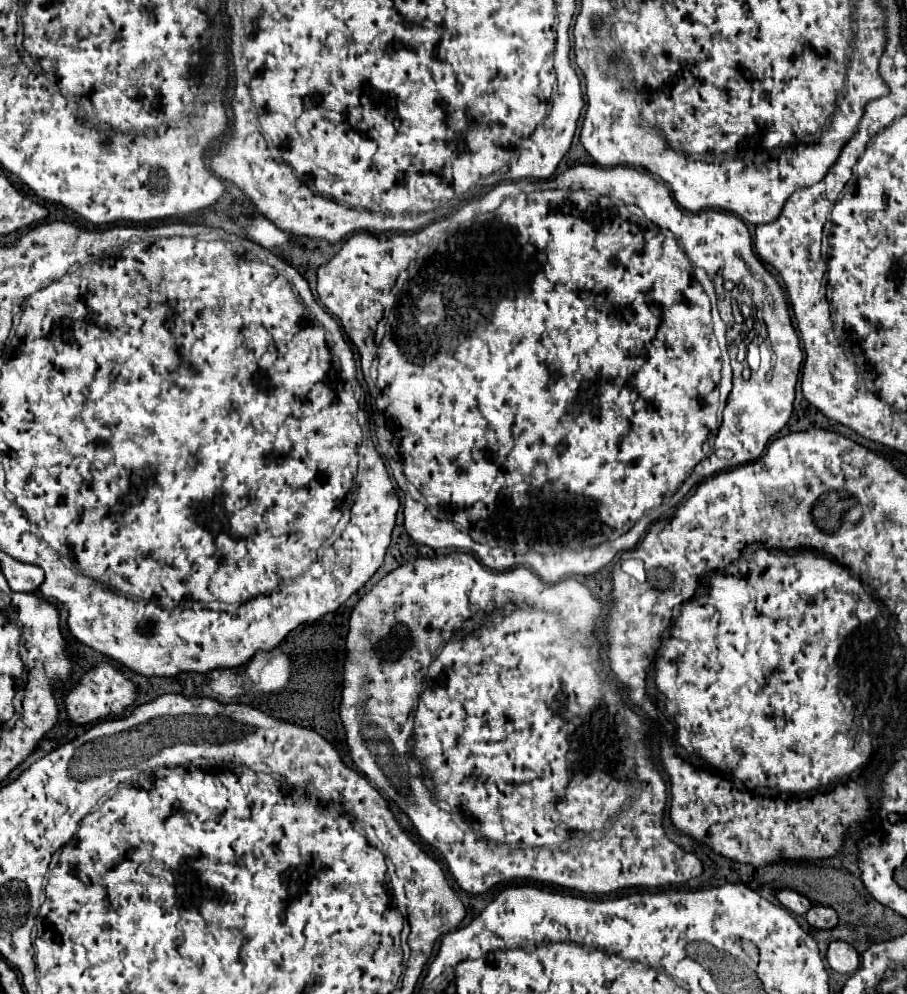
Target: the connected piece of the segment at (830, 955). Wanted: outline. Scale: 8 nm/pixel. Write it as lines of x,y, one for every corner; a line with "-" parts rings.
830,942
826,960
828,960
830,968
840,974
852,974
860,968
858,952
854,950
854,946
850,946
846,942

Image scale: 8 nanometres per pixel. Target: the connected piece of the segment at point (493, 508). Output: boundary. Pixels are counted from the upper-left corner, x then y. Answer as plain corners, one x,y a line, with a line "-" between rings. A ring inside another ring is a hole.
579,164
579,165
575,165
575,166
574,166
574,168
570,168
570,170
566,170
566,172
564,172
564,174
560,174
560,176
556,176
556,178
552,178
552,180
546,180
546,182
542,182
542,184
540,184
540,186
542,186
542,188
548,188
548,190
536,190
536,187
535,187
535,185
534,185
534,184
533,184
533,183
532,183
532,182
531,182
531,181
530,181
530,180
527,180
527,179
523,179
523,180
519,180
519,181
515,181
515,182
498,182
498,184
492,184
492,186
486,186
486,188
482,188
482,186
480,186
480,188
476,188
476,190
474,190
474,192
472,192
472,194
466,194
466,196
464,196
464,198
460,198
460,200
450,200
450,198
448,198
448,206
446,206
446,208
438,208
438,210
434,210
434,212
430,212
430,214
408,214
408,216
384,216
384,224
386,224
386,226
388,226
388,228
386,228
386,230
392,230
392,232
386,232
386,234
382,234
382,236
374,236
374,234
372,234
372,232
368,232
368,230
360,230
360,232
352,232
352,234
348,234
348,235
351,235
351,236
350,236
350,238
348,238
348,240
346,240
346,242
344,242
344,246
342,246
342,250
340,250
340,252
338,252
338,254
336,254
336,256
334,256
334,258
332,258
332,260
330,260
330,262
326,262
326,264
324,264
324,266
320,266
320,268
318,268
318,288
316,288
316,290
318,290
318,298
320,298
320,302
322,302
322,304
324,304
324,306
326,306
326,308
328,308
328,310
330,310
330,312
332,312
332,314
334,314
334,316
336,316
336,318
338,318
338,320
340,320
340,326
342,326
342,328
344,328
344,324
346,324
346,336
348,336
348,338
350,338
350,340
352,340
352,344
354,344
354,346
356,346
356,348
358,348
358,352
360,352
360,366
362,366
362,372
364,372
364,380
366,380
366,384
368,384
368,388
372,388
372,386
374,386
374,388
378,388
378,390
374,390
374,394
376,394
376,396
374,396
374,400
372,400
372,402
374,402
374,414
372,414
372,422
374,422
374,432
376,432
376,440
378,440
378,444
380,444
380,452
382,452
382,456
384,456
384,460
386,460
386,462
387,462
387,464
388,464
388,466
389,466
389,469
390,469
390,471
391,471
391,473
392,473
392,476
393,476
393,478
394,478
394,480
395,480
395,482
396,482
396,484
397,484
397,486
398,486
398,488
399,488
399,489
401,489
401,490
404,490
404,494
406,494
406,510
404,510
404,528
406,528
406,532
408,532
408,536
410,536
410,538
412,538
412,540
414,540
414,542
416,542
416,544
424,544
424,546
430,546
430,548
434,548
434,550
438,550
438,548
462,548
462,550
468,550
468,552
470,552
470,554
474,554
474,556
476,556
476,558
478,558
478,560
480,560
480,562
482,562
482,564
484,564
484,566
488,566
488,568
492,568
492,570
508,570
508,568
512,568
512,566
516,566
516,560
514,560
514,558
508,558
508,562
498,562
498,558
500,558
500,556
502,556
502,554
490,554
490,548
502,548
502,550
504,550
504,552
510,552
510,554
526,554
526,552
528,552
528,556
526,556
526,558
528,558
528,568
530,568
530,570
534,570
534,572
536,572
536,574
538,574
538,576
540,576
540,578
542,578
542,580
544,580
544,582
548,582
548,584
554,584
554,582
558,582
558,580
560,580
560,578
568,578
568,576
574,576
574,574
576,574
576,576
580,576
580,574
582,574
582,576
588,576
588,574
592,574
592,558
596,558
596,570
598,570
598,568
602,568
602,566
606,566
606,564
608,564
608,562
610,562
610,560
612,560
612,558
614,558
614,556
616,556
616,554
618,554
618,552
624,552
624,550
632,550
632,548
634,548
634,546
636,546
636,542
638,542
638,540
640,540
640,536
642,536
642,532
644,532
644,528
648,528
648,522
654,522
654,520
650,520
650,518
648,518
648,514
646,514
646,512
648,512
648,510
650,510
650,512
652,512
652,508
656,508
656,506
660,506
660,502
664,502
664,500
666,500
666,498
670,498
670,496
672,496
672,494
674,494
674,492
676,492
676,490
678,490
678,488
680,488
680,482
684,482
684,478
688,478
688,474
690,474
690,472
692,472
692,470
694,470
694,466
696,466
696,464
698,464
698,463
699,463
699,462
700,462
700,461
701,461
701,460
702,460
702,459
704,459
704,458
706,458
706,457
707,457
707,456
708,456
708,455
709,455
709,454
710,454
710,453
711,453
711,452
712,452
712,451
713,451
713,448
714,448
714,452
715,452
715,453
713,453
713,455
715,455
715,456
710,456
710,458
708,458
708,462
704,462
704,470
702,470
702,472
692,472
692,476
690,476
690,478
688,478
688,480
686,480
686,482
684,482
684,486
682,486
682,488
680,488
680,490
678,490
678,492
676,492
676,494
674,494
674,496
672,496
672,500
670,500
670,502
668,502
668,504
664,504
664,506
662,506
662,510
668,510
668,508
672,508
672,506
676,506
676,504
678,504
678,502
680,502
680,500
682,500
682,496
684,496
684,494
688,494
688,490
690,490
690,488
692,488
692,486
694,486
694,484
698,484
698,482
696,482
696,480
698,480
698,478
704,478
704,476
710,476
710,474
714,474
714,470
718,470
718,472
722,472
722,470
724,470
724,468
732,468
732,466
742,466
742,464
746,464
746,462
752,462
752,460
756,460
756,458
760,458
760,456
762,456
762,452
764,452
764,448
766,448
766,444
768,444
768,440
770,440
770,438
772,438
772,436
774,436
774,434
778,434
778,432
780,432
780,430
782,430
782,428
784,428
784,426
786,426
786,422
788,422
788,420
790,420
790,416
792,416
792,402
794,402
794,390
796,390
796,382
798,382
798,372
800,372
800,364
802,364
802,350
800,350
800,342
798,342
798,334
796,334
796,330
794,330
794,326
792,326
792,318
790,318
790,312
788,312
788,304
786,304
786,298
784,298
784,292
782,292
782,286
780,286
780,284
778,284
778,280
776,280
776,278
774,278
774,276
772,276
772,274
770,274
770,272
768,272
768,270
766,270
766,266
764,266
764,264
762,264
762,260
760,260
760,258
758,258
758,256
757,256
757,254
756,254
756,253
755,253
755,251
754,251
754,250
752,250
752,238
750,238
750,232
748,232
748,228
746,228
746,224
744,224
744,222
742,222
742,220
740,220
740,218
736,218
736,216
732,216
732,214
726,214
726,212
720,212
720,210
702,210
702,212
696,212
696,214
692,214
692,212
686,212
686,210
682,210
682,208
680,208
680,206
678,206
678,204
676,204
676,202
674,202
674,198
672,198
672,194
670,194
670,190
668,190
668,188
666,188
666,186
664,186
664,184
662,184
662,182
658,182
658,180
654,180
654,178
652,178
652,176
650,176
650,174
644,174
644,172
640,172
640,170
636,170
636,168
630,168
630,166
624,166
624,165
618,165
618,166
612,166
612,168
602,168
602,166
597,166
597,165
594,165
594,164
-
612,198
618,198
618,200
622,200
622,202
624,202
624,204
636,204
636,206
640,206
640,210
644,210
644,214
646,214
646,218
648,218
648,220
652,220
652,222
654,222
654,224
656,224
656,226
652,226
652,222
648,222
648,220
646,220
646,218
638,218
638,216
636,216
636,214
630,214
630,210
628,210
628,208
626,208
626,206
620,206
620,204
616,204
616,202
614,202
614,200
612,200
-
684,252
686,252
686,254
688,254
688,258
692,258
692,264
696,264
696,266
700,266
700,268
704,268
704,270
706,270
706,274
708,274
708,276
710,276
710,278
708,278
708,276
706,276
706,274
704,274
704,270
700,270
700,268
694,268
694,270
696,270
696,276
694,276
694,270
692,270
692,264
690,264
690,262
688,262
688,258
684,258
-
726,280
732,280
732,282
742,282
742,284
744,284
744,286
746,286
746,288
748,288
748,290
750,290
750,292
752,292
752,302
754,302
754,306
756,306
756,310
758,310
758,314
760,314
760,318
762,318
762,322
764,322
764,324
766,324
766,344
762,344
762,346
760,346
760,354
762,354
762,362
760,362
760,368
758,368
758,370
750,370
750,368
748,368
748,362
746,362
746,354
744,354
744,352
746,352
746,348
744,348
744,346
746,346
746,344
744,344
744,340
742,340
742,336
744,336
744,332
742,332
742,334
740,334
740,328
732,328
732,326
736,326
736,322
734,322
734,318
732,318
732,316
734,316
734,314
730,314
730,310
732,310
732,308
730,308
730,306
726,306
726,290
724,290
724,282
726,282
-
383,318
384,318
384,322
386,322
386,334
384,334
384,338
382,338
382,342
380,342
380,344
378,344
378,346
377,346
377,344
376,344
376,342
375,342
375,336
376,336
376,334
381,334
381,333
379,333
379,332
378,332
378,330
382,330
382,329
380,329
380,328
381,328
381,327
380,327
380,326
381,326
381,325
380,325
380,323
381,323
381,322
382,322
382,319
383,319
-
374,358
376,358
376,382
372,382
372,380
370,380
370,366
372,366
372,362
373,362
373,360
374,360
-
408,482
410,482
410,484
412,484
412,486
414,486
414,488
416,488
416,490
418,490
418,492
420,492
420,494
422,494
422,496
424,496
424,498
426,498
426,502
428,502
428,504
430,504
430,506
446,506
446,508
452,508
452,510
454,510
454,512
446,512
446,516
444,516
444,518
446,518
446,520
438,520
438,518
434,518
434,516
432,516
432,514
430,514
430,510
428,510
428,508
426,508
426,506
424,506
424,504
420,504
420,502
416,502
416,500
412,500
412,498
410,498
410,494
408,494
-
576,514
580,514
580,518
592,518
592,522
600,522
600,528
601,528
601,533
602,533
602,534
603,534
603,535
604,535
604,537
605,537
605,538
602,538
602,536
598,536
598,538
596,538
596,536
594,536
594,534
592,534
592,522
584,522
584,526
580,526
580,532
578,532
578,536
576,536
576,526
568,526
568,522
570,522
570,520
572,520
572,522
580,522
580,518
576,518

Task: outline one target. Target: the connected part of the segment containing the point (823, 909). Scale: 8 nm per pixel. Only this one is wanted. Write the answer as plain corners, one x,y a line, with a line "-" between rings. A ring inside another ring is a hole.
814,904
814,906
806,912
806,920
808,920
808,924
814,926
814,928
830,930
830,928
836,928
836,924
838,924
838,914
836,914
834,908

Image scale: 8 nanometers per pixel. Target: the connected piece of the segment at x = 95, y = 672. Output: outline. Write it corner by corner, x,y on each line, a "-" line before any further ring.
98,664
66,694
66,710
68,718
74,724
92,724
110,714
120,714
126,706
134,702
134,698
136,698
136,686
128,678
124,678
122,672
118,672
110,664

